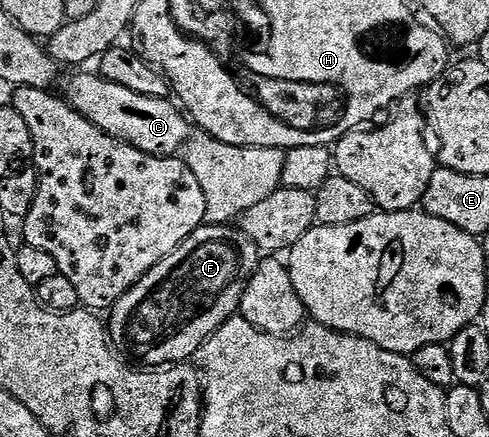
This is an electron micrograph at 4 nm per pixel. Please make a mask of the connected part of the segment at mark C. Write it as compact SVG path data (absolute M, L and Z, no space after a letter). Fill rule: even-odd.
M89 70L78 71L81 72L78 76L70 78L63 96L75 111L99 126L99 130L152 156L177 156L184 149L191 135L191 124L172 99L147 98L135 94L135 90L127 90L127 86L119 86L114 80L85 71Z

